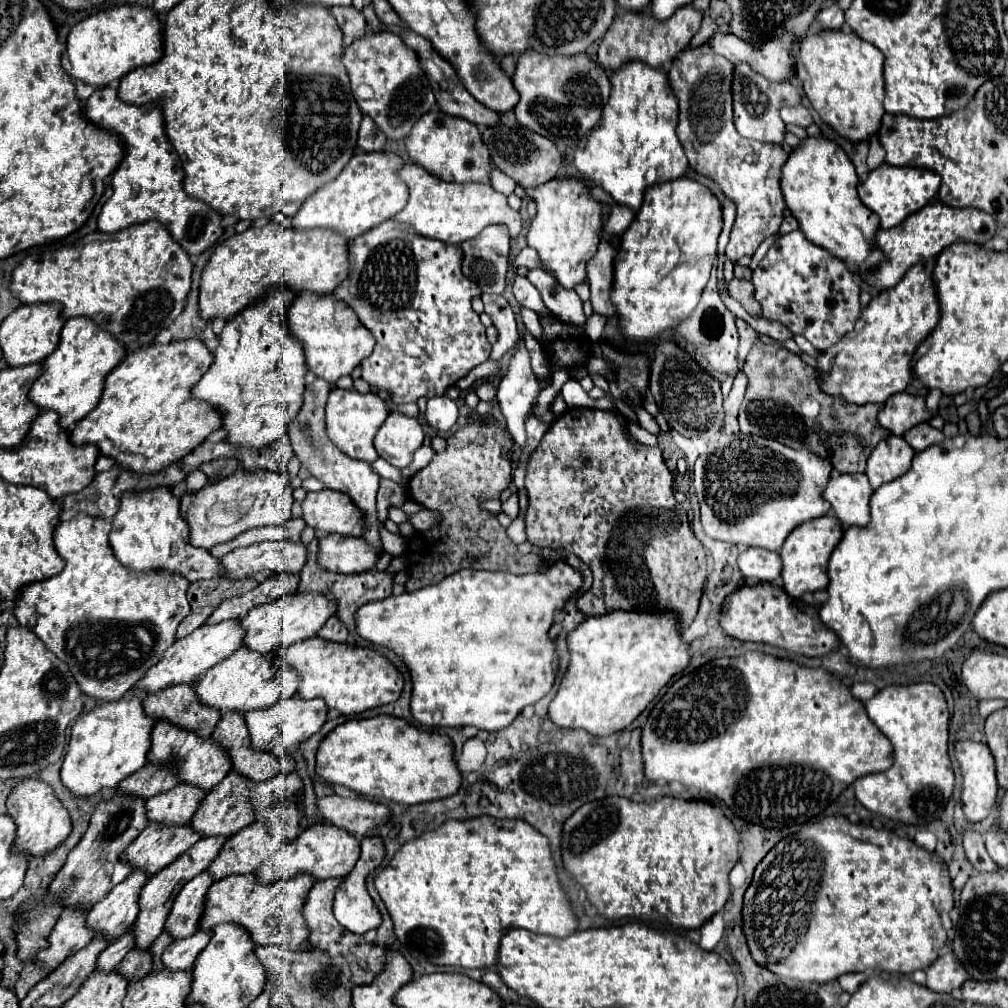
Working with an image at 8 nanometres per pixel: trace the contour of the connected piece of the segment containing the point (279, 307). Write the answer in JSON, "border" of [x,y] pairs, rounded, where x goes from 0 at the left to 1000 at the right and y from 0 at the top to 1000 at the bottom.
{"border":[[[283,284],[279,288],[271,288],[259,300],[251,300],[251,304],[243,306],[235,315],[223,319],[221,329],[217,331],[217,343],[213,345],[211,361],[203,369],[203,373],[191,383],[191,393],[201,399],[211,399],[215,407],[221,409],[221,425],[225,427],[225,438],[245,442],[245,444],[263,444],[277,437],[285,421],[295,413],[301,401],[303,387],[303,349],[291,331],[287,331],[287,304],[293,292],[287,292]]]}

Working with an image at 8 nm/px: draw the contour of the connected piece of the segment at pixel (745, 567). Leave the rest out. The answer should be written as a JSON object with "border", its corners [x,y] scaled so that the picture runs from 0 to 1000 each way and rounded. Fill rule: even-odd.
{"border":[[[741,544],[733,550],[733,565],[741,575],[767,577],[775,571],[775,552],[765,546]]]}

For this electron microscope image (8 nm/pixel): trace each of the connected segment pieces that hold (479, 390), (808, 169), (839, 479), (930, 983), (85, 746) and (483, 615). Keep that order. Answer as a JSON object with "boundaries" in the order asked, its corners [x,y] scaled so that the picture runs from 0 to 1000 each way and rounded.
{"boundaries":[[[[479,379],[471,385],[471,389],[477,398],[487,398],[492,394],[492,386],[485,380]]],[[[816,135],[795,139],[777,165],[775,188],[795,230],[807,242],[834,256],[848,274],[854,274],[868,268],[874,258],[878,258],[878,252],[874,252],[870,240],[866,240],[872,228],[872,216],[852,198],[850,185],[850,171],[842,155],[834,145]]],[[[830,470],[818,484],[818,496],[838,522],[862,520],[862,494],[866,484],[858,470]]],[[[945,944],[932,948],[920,960],[920,980],[926,984],[947,984],[961,968]]],[[[124,690],[116,696],[96,696],[96,700],[80,708],[70,722],[70,734],[61,762],[63,778],[78,792],[114,782],[122,772],[144,760],[152,720],[152,712],[140,704],[140,692],[136,690]]],[[[555,556],[551,560],[547,560],[547,563],[541,569],[529,567],[529,569],[505,569],[505,567],[471,567],[471,565],[455,565],[453,569],[447,569],[445,573],[441,573],[436,579],[430,581],[422,581],[414,587],[402,587],[396,591],[386,591],[378,597],[368,597],[362,599],[354,605],[352,615],[354,615],[354,629],[372,639],[372,641],[382,641],[388,643],[392,649],[396,649],[404,663],[408,665],[408,675],[410,675],[410,694],[408,694],[408,706],[410,712],[414,716],[418,716],[420,720],[426,722],[459,722],[459,720],[471,720],[475,724],[483,724],[483,726],[491,726],[491,724],[499,724],[503,722],[513,710],[515,706],[525,700],[531,698],[533,694],[537,694],[549,681],[551,677],[551,669],[553,669],[553,641],[551,635],[545,633],[545,625],[549,621],[551,615],[551,607],[559,605],[563,595],[578,581],[578,569],[574,565],[570,565],[568,562],[564,562],[563,558]]]]}

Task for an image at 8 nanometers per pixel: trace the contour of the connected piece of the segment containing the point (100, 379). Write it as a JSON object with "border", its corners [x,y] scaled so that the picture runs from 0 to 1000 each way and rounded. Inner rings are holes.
{"border":[[[68,315],[61,329],[57,347],[43,359],[43,373],[31,383],[29,395],[41,407],[57,409],[59,421],[70,425],[84,415],[98,399],[106,371],[122,357],[124,343],[112,335],[106,327],[98,325],[90,315]]]}

